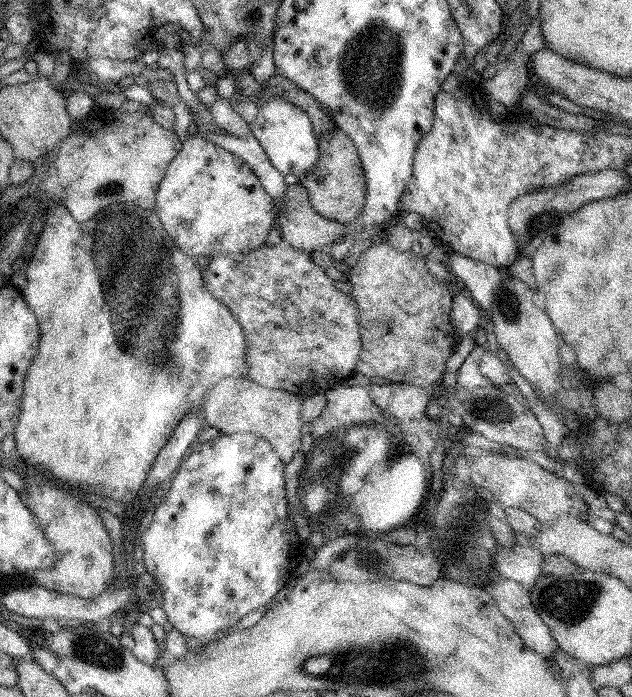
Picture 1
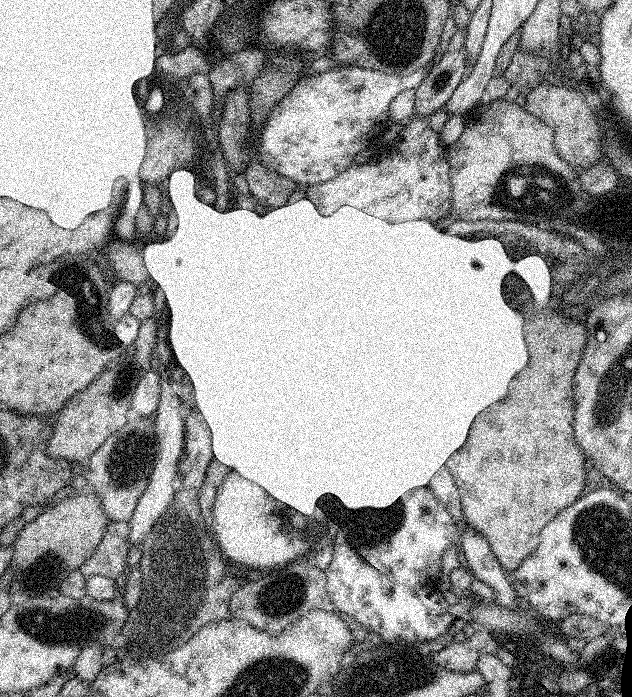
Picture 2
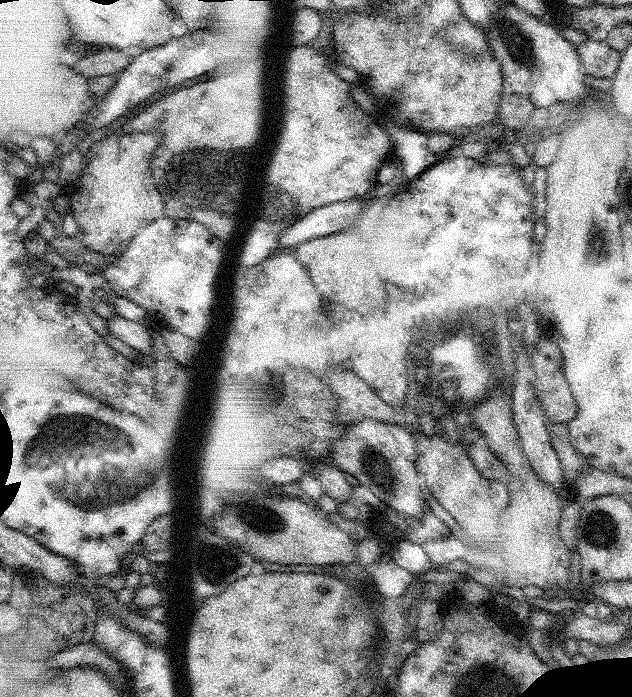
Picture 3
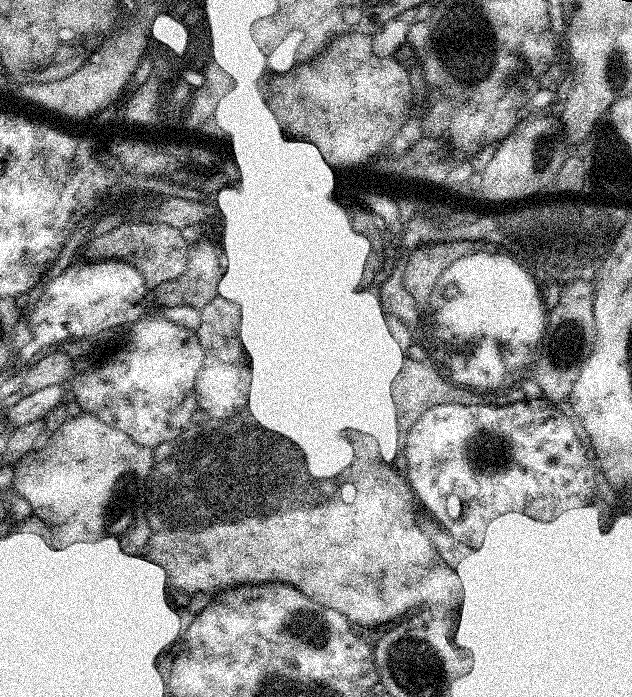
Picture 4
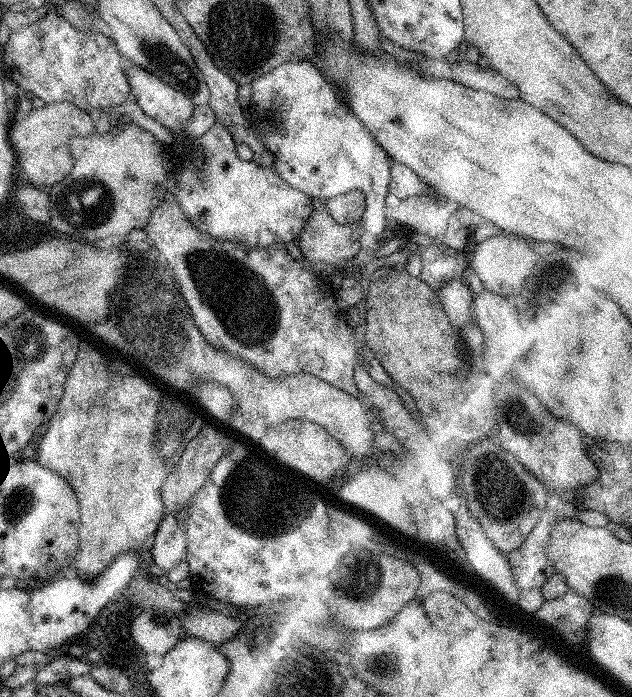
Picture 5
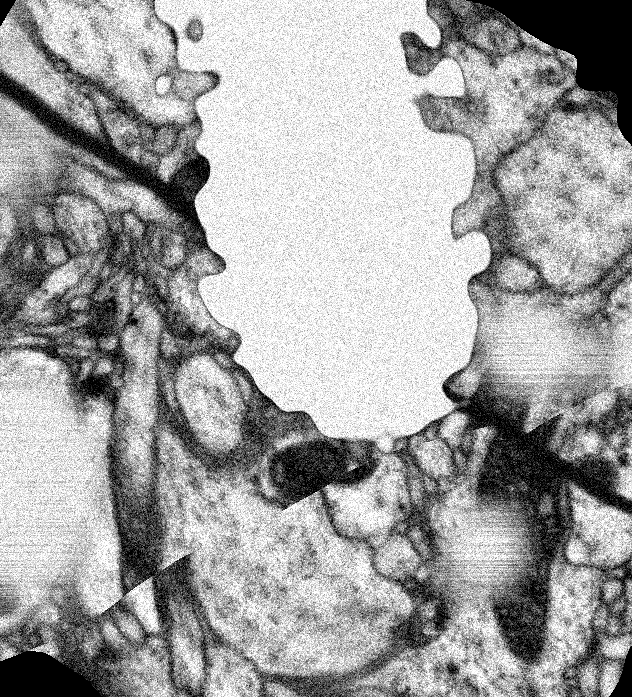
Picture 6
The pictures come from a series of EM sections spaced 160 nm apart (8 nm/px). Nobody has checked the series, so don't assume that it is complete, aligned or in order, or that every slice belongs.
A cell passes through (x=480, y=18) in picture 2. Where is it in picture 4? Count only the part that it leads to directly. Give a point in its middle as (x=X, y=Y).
(x=33, y=406)

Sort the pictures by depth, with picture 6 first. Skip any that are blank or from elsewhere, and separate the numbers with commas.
6, 3, 1, 4, 2, 5

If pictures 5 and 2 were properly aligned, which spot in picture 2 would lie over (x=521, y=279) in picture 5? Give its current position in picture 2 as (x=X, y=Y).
(x=99, y=290)

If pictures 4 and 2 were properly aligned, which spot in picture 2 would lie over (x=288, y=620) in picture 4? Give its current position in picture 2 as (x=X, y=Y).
(x=615, y=381)

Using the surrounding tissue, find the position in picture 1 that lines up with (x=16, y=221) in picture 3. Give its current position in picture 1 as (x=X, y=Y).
(x=134, y=74)

